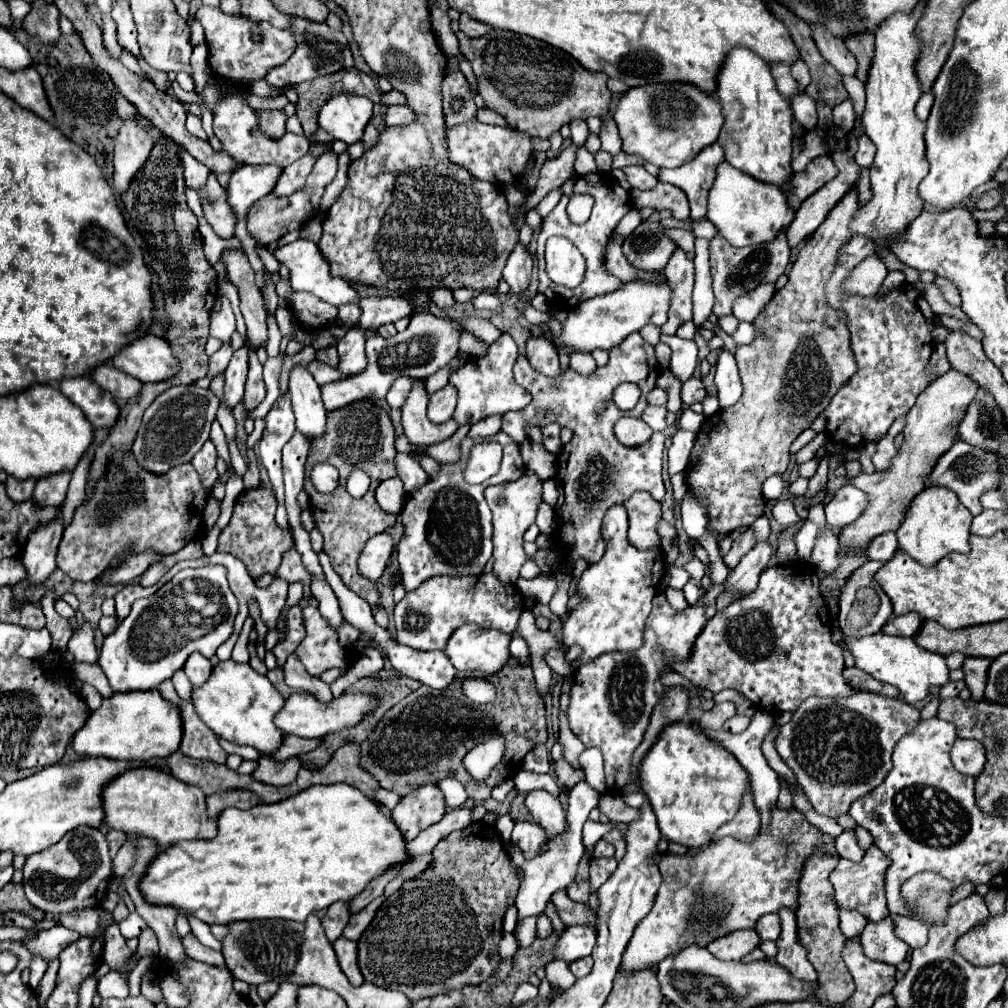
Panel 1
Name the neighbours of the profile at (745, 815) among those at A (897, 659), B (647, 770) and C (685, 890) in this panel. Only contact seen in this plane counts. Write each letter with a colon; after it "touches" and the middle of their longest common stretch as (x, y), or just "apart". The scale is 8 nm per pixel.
A: apart
B: touches (733, 817)
C: touches (738, 838)

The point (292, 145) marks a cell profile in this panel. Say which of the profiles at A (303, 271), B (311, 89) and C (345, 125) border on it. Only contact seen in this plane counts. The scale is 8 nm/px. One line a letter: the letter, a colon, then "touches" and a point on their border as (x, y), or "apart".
A: apart
B: touches (307, 138)
C: apart

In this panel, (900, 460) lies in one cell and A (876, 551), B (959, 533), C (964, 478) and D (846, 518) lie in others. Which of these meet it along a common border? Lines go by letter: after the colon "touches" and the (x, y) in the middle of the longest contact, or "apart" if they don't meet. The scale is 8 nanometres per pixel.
A: touches (871, 541)
B: touches (910, 506)
C: touches (940, 458)
D: touches (865, 505)

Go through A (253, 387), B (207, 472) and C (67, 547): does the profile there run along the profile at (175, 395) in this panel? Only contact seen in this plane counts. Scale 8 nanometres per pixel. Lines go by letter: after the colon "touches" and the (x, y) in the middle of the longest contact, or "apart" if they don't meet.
A: apart
B: touches (199, 449)
C: touches (149, 471)

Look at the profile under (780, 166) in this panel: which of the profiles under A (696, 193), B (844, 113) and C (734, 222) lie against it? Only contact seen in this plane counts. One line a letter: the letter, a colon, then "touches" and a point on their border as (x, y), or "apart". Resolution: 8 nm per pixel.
A: touches (723, 149)
B: apart
C: touches (750, 175)

